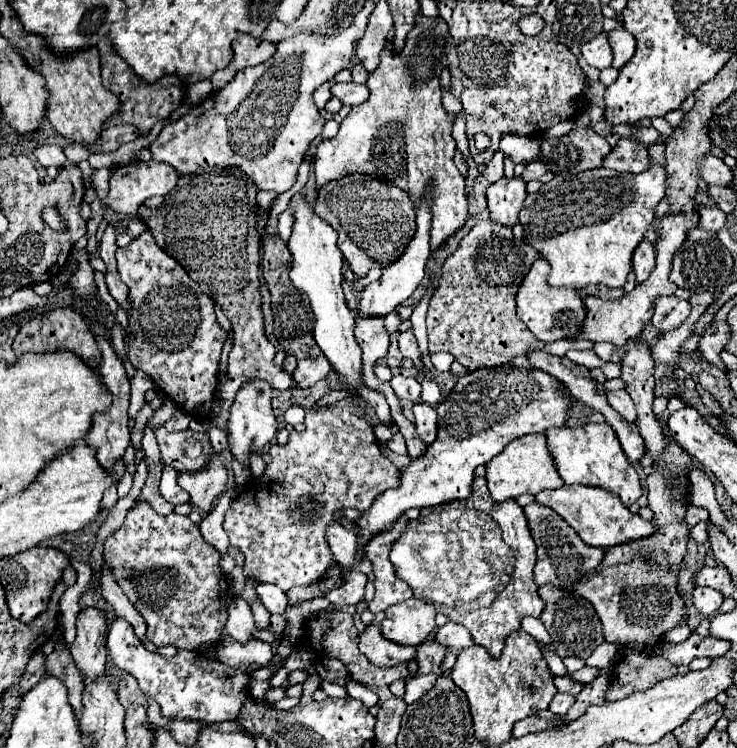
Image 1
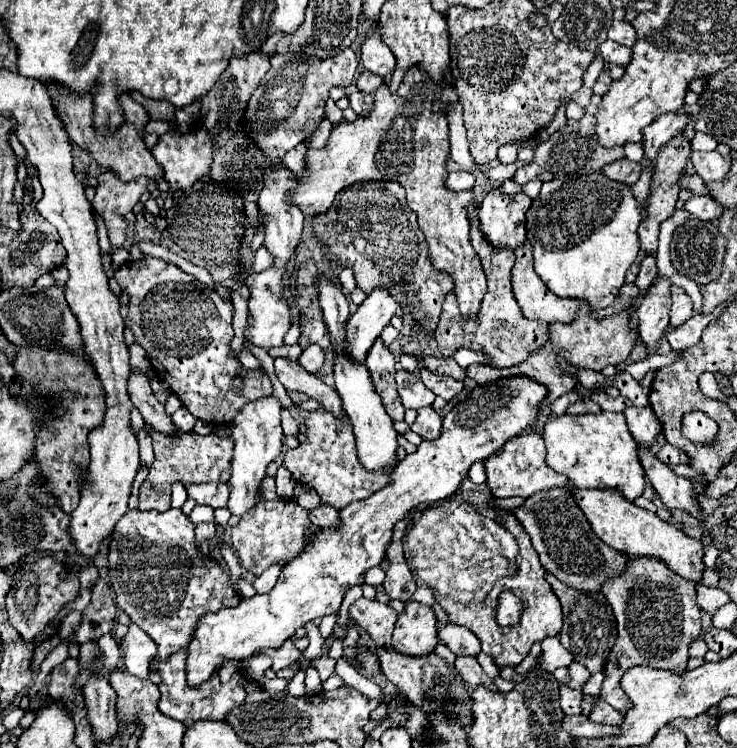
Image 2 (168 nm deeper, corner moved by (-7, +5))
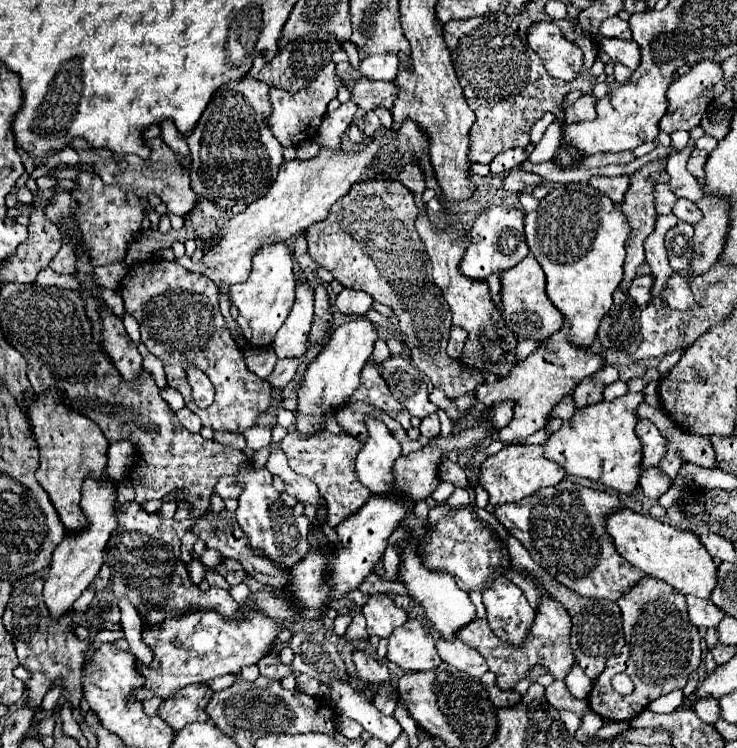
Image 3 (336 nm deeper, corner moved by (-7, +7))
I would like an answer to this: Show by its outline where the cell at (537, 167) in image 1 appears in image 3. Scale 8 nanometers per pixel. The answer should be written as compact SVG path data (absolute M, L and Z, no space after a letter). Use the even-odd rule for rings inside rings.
M513 169L511 173L505 175L505 179L503 179L503 189L505 189L507 193L519 193L525 185L533 185L533 183L537 183L537 181L539 181L537 175L529 173L529 171L525 171L525 169Z

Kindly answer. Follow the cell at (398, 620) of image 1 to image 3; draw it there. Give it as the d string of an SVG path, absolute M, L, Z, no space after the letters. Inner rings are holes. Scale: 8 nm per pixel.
M409 619L393 631L387 645L387 659L403 671L429 671L441 663L435 641L421 619Z

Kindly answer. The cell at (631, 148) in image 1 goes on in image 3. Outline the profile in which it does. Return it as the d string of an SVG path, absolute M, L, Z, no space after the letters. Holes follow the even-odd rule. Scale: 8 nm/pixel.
M619 175L619 177L591 177L589 185L599 189L603 195L611 197L613 203L621 203L625 191L629 189L629 175Z

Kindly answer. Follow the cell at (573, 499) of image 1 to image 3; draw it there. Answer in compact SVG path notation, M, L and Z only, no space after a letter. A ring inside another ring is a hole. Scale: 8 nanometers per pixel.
M623 509L607 517L607 531L613 537L619 555L637 569L665 581L681 595L697 595L701 599L711 597L717 583L717 565L713 563L711 555L707 555L707 549L699 543L695 533L677 531L667 523L639 515L631 509Z

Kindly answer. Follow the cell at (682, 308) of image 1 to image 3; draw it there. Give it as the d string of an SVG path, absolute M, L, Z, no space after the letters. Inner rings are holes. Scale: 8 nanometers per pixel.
M671 273L671 279L667 281L667 287L663 291L663 301L671 309L679 309L679 311L691 309L693 307L693 293L689 289L689 281L679 273Z

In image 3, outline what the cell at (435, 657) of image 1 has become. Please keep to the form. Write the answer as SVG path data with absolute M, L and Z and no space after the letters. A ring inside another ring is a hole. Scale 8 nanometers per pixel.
M499 687L497 689L487 689L489 691L489 699L495 707L509 707L509 705L515 705L519 703L521 695L515 693L515 691L501 691Z

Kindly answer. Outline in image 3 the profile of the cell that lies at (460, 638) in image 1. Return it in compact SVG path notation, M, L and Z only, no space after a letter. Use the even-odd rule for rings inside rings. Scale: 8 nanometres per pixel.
M439 639L437 651L439 651L439 655L445 663L457 667L459 671L463 671L471 677L481 677L487 671L487 663L483 661L483 657L475 649L463 645L459 639L453 641L453 643Z

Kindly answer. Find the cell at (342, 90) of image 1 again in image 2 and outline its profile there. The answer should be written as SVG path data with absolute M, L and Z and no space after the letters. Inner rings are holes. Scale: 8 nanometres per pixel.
M353 91L351 95L347 95L349 101L351 101L351 109L357 113L357 115L363 115L371 109L373 105L373 95L371 93L363 93L363 91Z

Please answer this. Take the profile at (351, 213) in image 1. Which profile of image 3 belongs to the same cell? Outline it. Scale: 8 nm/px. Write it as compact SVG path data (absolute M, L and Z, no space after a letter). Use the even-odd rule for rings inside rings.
M399 181L355 183L349 193L331 207L325 221L307 229L309 255L343 287L365 291L373 301L391 307L399 317L399 331L411 351L415 367L429 377L433 387L445 391L449 399L457 399L475 391L483 383L483 375L447 355L451 311L431 279L431 261L415 229L417 215L419 209L413 193Z

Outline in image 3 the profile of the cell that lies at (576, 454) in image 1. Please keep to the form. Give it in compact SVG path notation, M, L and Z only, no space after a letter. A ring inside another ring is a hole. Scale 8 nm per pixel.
M627 393L613 401L577 409L573 417L547 439L545 457L559 463L569 475L603 483L625 495L631 493L641 473L641 441L635 433L635 423L639 421L635 409L641 401L643 393Z

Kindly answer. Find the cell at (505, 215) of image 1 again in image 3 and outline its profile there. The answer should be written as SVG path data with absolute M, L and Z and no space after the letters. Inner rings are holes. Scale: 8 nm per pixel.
M491 207L485 213L481 213L471 229L471 243L465 251L465 257L461 261L461 273L475 281L487 281L493 273L503 273L511 267L515 267L519 261L525 259L529 253L529 247L525 243L523 235L523 211L515 207Z

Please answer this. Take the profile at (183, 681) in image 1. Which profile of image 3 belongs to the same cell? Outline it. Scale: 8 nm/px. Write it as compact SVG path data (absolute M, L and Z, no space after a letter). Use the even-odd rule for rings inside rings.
M191 685L185 687L179 695L167 697L159 709L159 717L169 723L173 731L181 731L187 723L207 721L209 715L205 707L211 697L211 689L205 685Z

